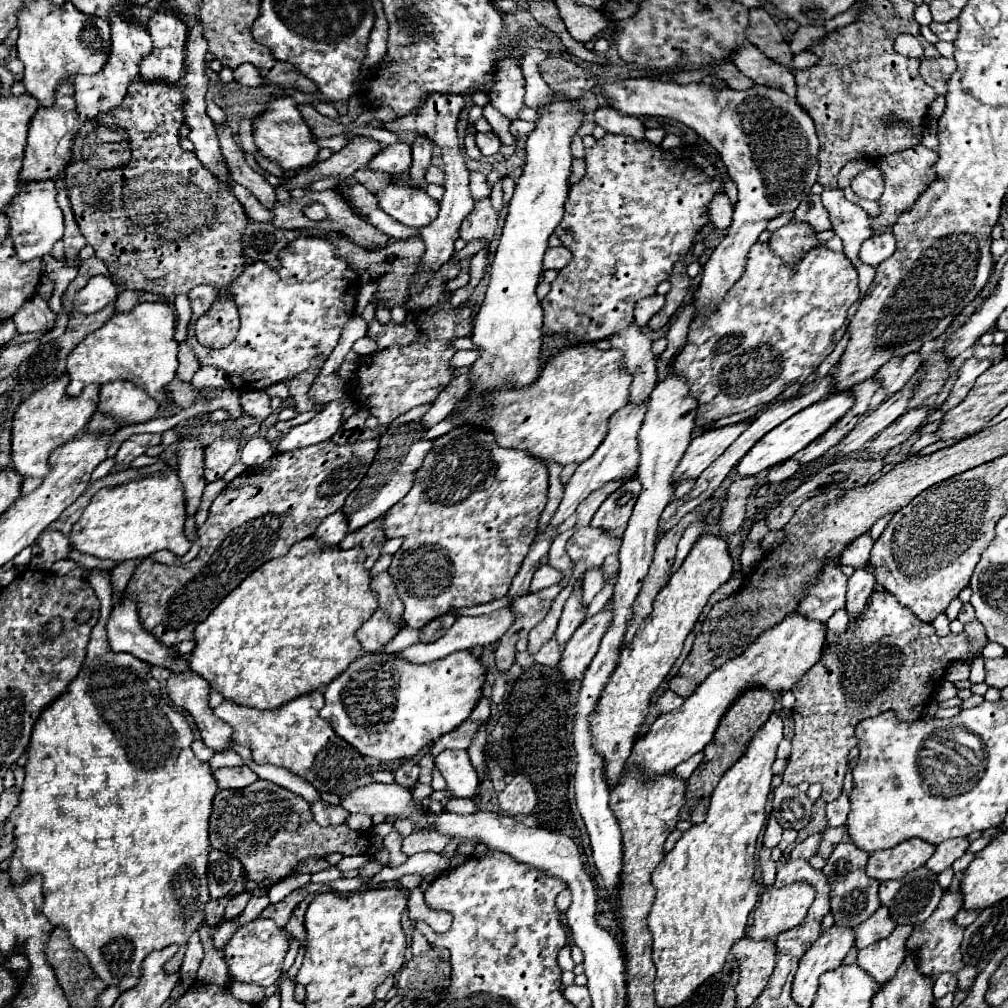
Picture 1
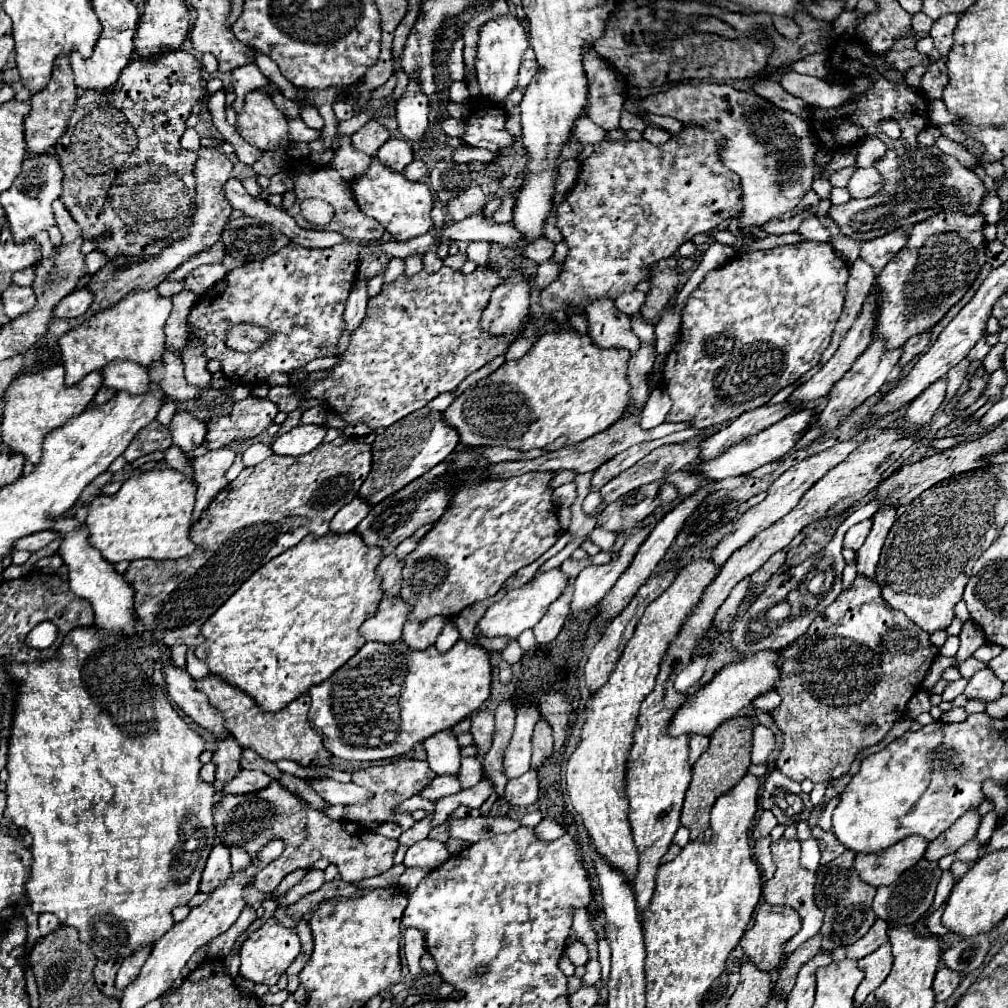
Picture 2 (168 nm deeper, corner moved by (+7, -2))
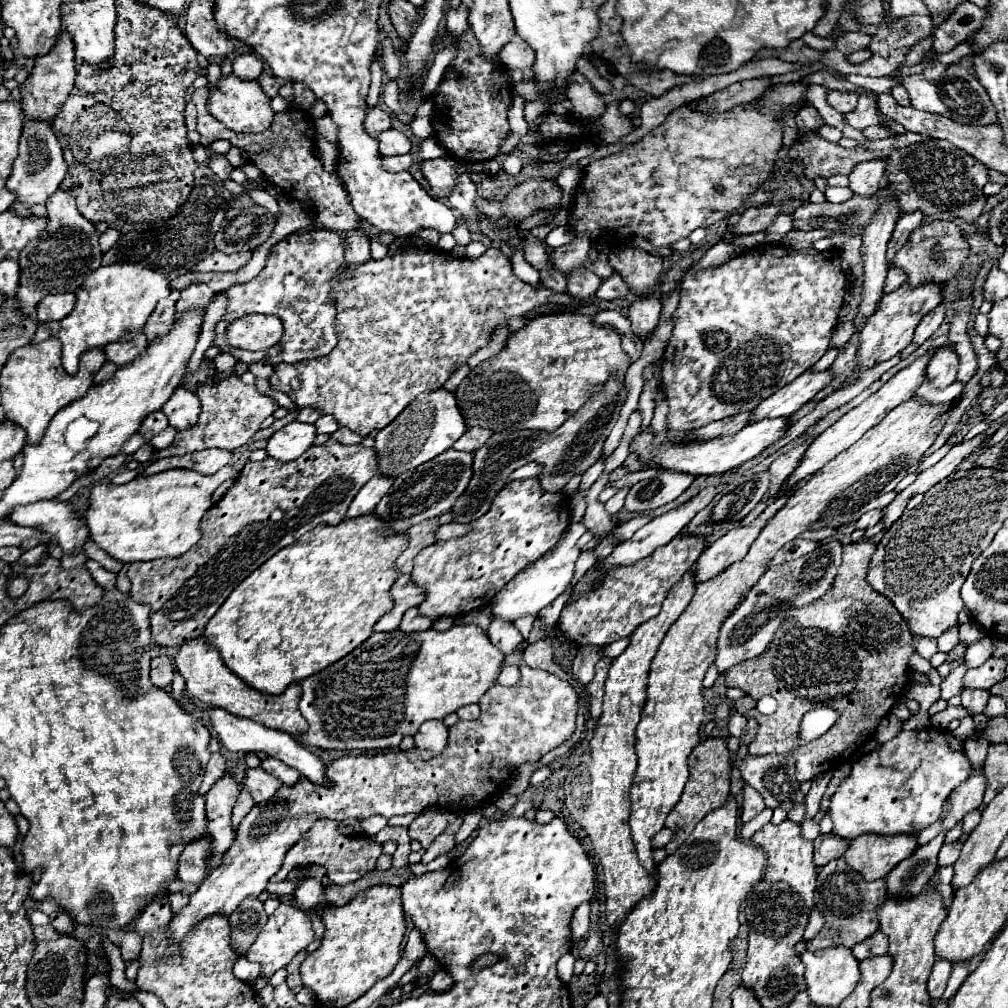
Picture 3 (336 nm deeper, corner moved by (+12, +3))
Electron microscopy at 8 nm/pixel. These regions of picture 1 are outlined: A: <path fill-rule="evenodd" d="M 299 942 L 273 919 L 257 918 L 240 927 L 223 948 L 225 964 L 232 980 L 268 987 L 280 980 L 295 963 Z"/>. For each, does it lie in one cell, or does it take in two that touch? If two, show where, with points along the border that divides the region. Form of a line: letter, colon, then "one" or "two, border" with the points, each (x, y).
A: two, border (293, 938), (289, 941), (289, 946), (281, 964), (281, 971), (283, 973)

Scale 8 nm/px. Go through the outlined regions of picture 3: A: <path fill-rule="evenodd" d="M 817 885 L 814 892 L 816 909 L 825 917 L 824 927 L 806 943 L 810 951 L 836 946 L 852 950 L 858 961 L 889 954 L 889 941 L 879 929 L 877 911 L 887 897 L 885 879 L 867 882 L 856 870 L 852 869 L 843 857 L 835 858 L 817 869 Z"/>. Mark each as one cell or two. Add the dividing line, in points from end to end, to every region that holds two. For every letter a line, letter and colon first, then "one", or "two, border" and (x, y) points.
A: two, border (878, 930), (864, 939), (850, 948)

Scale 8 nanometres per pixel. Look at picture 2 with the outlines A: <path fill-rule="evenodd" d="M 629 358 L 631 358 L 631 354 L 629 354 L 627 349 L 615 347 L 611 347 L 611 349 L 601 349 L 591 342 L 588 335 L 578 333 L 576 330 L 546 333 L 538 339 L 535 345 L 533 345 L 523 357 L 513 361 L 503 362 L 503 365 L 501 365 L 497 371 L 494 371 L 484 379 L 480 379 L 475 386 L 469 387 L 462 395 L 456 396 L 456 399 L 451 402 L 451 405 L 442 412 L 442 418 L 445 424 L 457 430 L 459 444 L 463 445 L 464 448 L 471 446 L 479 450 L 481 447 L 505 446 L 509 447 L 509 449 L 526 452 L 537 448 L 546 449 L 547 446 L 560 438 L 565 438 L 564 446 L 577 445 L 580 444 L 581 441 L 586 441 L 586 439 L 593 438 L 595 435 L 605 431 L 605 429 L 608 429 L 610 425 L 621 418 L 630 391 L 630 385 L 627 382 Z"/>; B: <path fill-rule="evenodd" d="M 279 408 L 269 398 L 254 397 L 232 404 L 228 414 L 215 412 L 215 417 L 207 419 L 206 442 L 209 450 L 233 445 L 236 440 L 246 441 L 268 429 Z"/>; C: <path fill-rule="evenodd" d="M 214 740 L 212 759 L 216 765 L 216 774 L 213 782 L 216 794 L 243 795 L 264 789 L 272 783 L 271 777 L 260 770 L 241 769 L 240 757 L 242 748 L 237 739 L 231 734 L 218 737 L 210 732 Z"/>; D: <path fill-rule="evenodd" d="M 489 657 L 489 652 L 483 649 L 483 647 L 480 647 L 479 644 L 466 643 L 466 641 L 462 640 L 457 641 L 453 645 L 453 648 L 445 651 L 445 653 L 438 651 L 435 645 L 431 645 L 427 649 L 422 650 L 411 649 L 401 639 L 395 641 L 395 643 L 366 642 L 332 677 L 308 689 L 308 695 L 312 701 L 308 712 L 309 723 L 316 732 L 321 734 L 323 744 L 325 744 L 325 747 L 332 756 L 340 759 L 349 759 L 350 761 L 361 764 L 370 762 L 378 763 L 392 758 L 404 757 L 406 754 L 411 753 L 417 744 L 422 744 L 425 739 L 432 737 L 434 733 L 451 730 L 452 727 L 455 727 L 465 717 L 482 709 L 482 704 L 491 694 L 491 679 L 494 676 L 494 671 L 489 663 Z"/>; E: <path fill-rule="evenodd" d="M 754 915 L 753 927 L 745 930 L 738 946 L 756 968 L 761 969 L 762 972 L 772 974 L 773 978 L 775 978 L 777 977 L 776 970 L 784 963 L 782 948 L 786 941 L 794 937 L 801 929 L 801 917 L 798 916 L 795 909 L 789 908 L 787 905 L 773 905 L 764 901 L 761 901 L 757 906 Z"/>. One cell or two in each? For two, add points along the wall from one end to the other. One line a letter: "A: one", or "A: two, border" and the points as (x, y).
A: one
B: one
C: two, border (240, 768), (222, 787), (222, 793)
D: one
E: one

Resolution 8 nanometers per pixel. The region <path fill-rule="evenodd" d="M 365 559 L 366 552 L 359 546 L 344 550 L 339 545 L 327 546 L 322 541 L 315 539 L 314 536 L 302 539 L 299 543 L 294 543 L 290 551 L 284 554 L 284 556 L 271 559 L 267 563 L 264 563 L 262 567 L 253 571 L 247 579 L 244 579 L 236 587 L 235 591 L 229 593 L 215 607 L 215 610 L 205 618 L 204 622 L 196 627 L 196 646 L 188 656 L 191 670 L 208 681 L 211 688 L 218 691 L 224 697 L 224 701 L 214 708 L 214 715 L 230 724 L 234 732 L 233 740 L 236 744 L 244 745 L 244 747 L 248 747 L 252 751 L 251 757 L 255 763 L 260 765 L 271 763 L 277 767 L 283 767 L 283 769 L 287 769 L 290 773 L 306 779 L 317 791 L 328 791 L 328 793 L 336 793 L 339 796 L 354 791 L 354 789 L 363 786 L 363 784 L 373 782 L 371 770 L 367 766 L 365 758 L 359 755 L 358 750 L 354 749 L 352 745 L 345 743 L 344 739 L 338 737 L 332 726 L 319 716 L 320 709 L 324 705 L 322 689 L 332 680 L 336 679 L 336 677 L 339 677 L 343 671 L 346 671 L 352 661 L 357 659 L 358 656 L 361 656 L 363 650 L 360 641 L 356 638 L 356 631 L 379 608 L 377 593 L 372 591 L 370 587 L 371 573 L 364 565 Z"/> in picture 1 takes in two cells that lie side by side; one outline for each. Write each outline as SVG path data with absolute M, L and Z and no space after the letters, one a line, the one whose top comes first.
M314 536L302 539L299 543L294 543L290 551L284 556L271 559L264 563L262 567L253 571L247 579L244 579L235 591L224 598L220 604L215 607L205 621L200 623L195 630L195 647L189 658L189 667L195 671L200 677L208 681L211 688L218 691L229 701L235 701L238 705L252 707L256 710L273 710L285 706L293 699L297 699L311 691L322 690L328 683L339 677L343 671L346 671L350 663L361 656L363 650L360 641L356 638L356 631L362 627L372 614L379 608L378 596L375 591L372 591L371 573L364 565L366 552L362 547L354 546L344 550L339 545L327 546L322 541L315 539Z
M322 690L311 691L285 706L273 710L256 710L224 699L214 708L216 717L233 728L236 744L248 747L257 764L271 763L306 779L317 791L342 796L357 787L373 782L371 770L358 750L336 735L332 726L319 716L324 705Z

